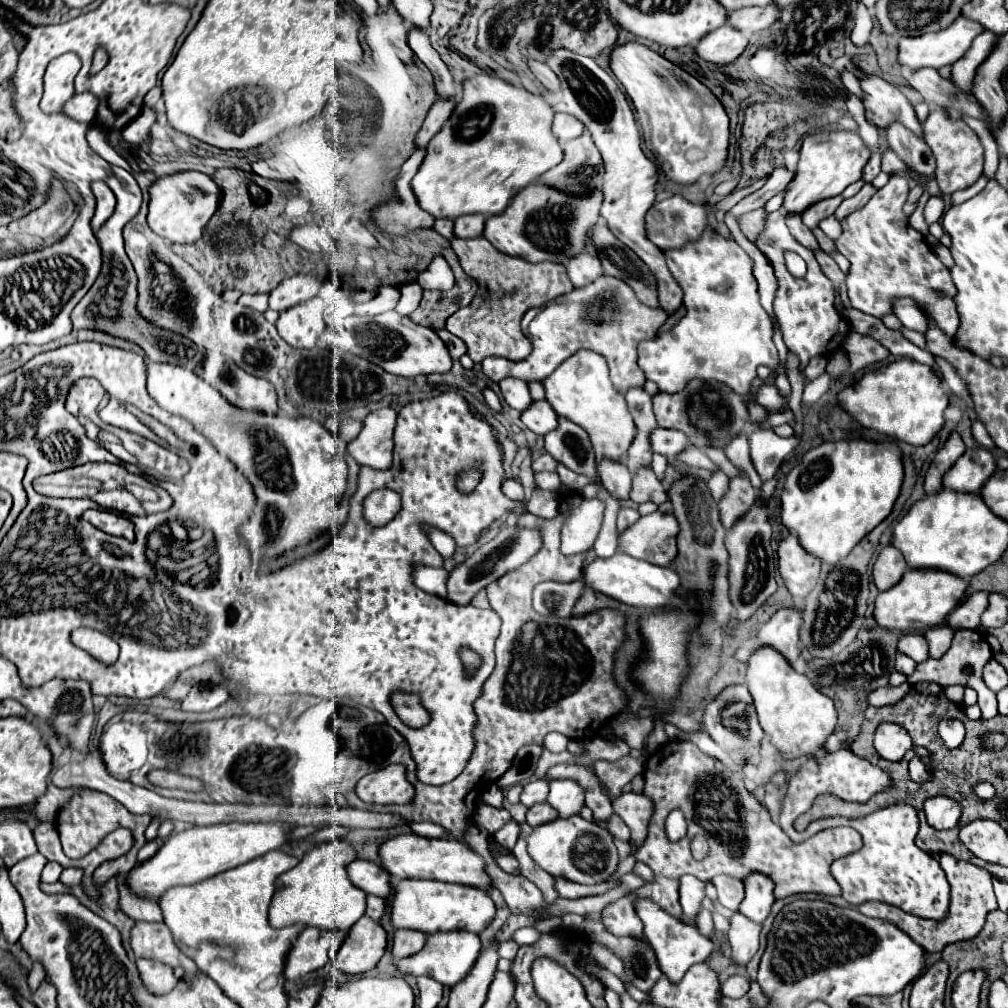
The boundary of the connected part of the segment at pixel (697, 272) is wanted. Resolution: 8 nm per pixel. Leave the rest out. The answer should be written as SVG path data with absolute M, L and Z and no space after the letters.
M709 226L695 242L687 242L681 248L667 250L665 260L669 272L685 294L683 304L687 308L687 314L671 330L639 344L641 370L645 372L647 380L655 382L659 386L659 392L665 394L677 394L685 390L691 380L715 380L731 388L735 394L745 396L749 392L749 384L757 376L757 366L769 366L771 370L777 370L779 364L777 348L773 344L773 322L759 304L757 282L753 278L753 260L733 238L725 238Z

